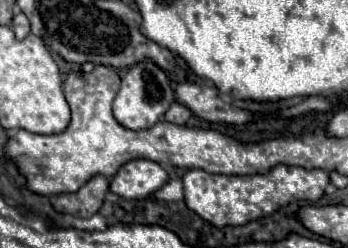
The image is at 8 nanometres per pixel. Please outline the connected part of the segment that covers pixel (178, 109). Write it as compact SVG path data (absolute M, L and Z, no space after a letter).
M173 102L173 104L169 106L169 110L165 112L165 120L167 120L167 122L173 122L173 124L185 124L189 118L191 118L191 110L185 108L185 106L179 104L179 102Z

